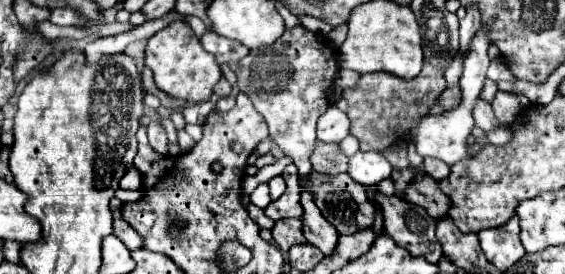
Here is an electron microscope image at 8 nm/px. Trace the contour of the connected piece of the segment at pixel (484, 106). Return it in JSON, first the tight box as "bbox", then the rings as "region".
{"bbox":[474,100,510,132],"region":[[[476,100],[476,106],[474,106],[474,120],[476,120],[476,126],[482,128],[484,132],[490,132],[490,130],[496,130],[496,128],[510,128],[508,124],[500,124],[498,118],[494,116],[492,112],[492,106],[488,102],[482,102],[482,100]]]}

